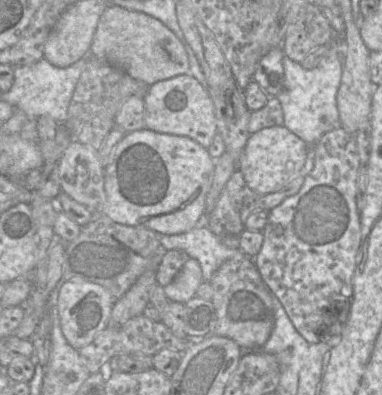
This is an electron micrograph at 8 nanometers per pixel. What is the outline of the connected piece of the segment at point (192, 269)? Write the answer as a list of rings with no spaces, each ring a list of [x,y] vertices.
[[[190,258],[175,279],[163,289],[171,302],[184,304],[197,296],[197,289],[202,282],[204,281],[200,263],[196,259]]]

